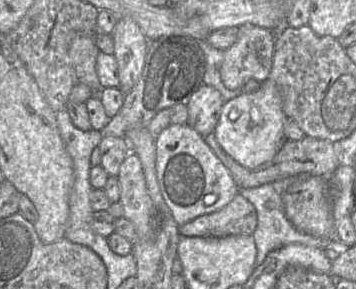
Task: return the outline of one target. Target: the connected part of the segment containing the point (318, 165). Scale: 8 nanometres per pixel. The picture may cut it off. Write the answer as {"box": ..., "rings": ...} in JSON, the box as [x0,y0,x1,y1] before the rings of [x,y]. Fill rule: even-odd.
{"box":[204,133,339,188],"rings":[[[214,133],[204,137],[206,143],[215,153],[217,158],[230,172],[239,188],[254,188],[277,180],[287,179],[298,175],[315,175],[324,178],[331,177],[339,166],[338,158],[334,150],[333,142],[312,137],[303,137],[301,140],[286,140],[275,157],[255,168],[248,169],[232,159],[217,143]]]}

